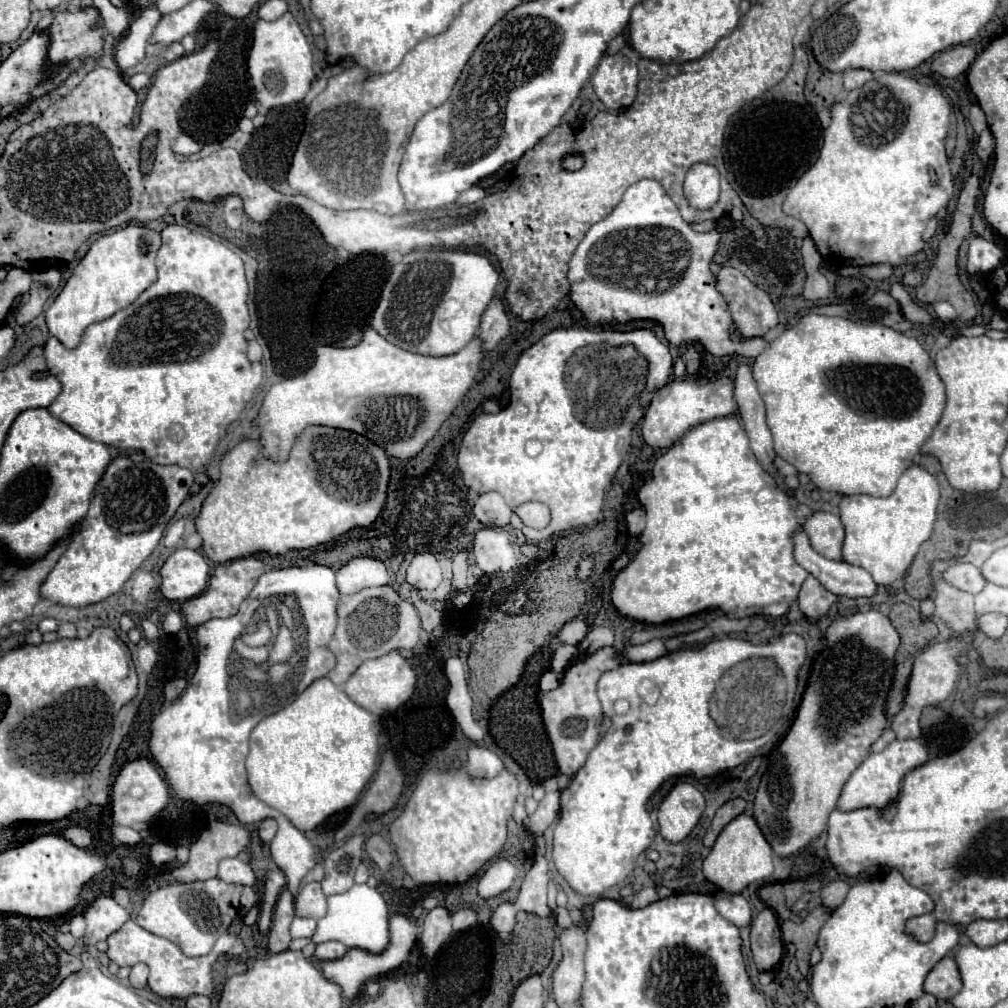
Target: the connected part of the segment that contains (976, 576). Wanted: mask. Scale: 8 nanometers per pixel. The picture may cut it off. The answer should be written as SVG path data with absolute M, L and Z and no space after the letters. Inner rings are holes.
M953 564L949 570L943 572L943 580L959 590L977 594L985 586L985 578L981 576L979 568L973 564Z

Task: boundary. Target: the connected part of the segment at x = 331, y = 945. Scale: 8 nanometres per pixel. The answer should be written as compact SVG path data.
M321 942L315 946L315 958L317 960L337 960L341 956L345 956L347 946L341 942Z

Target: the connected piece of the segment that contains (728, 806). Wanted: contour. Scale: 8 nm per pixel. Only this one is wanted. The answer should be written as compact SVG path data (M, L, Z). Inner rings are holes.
M735 798L735 800L725 802L725 804L715 812L715 818L711 820L711 826L709 826L709 830L707 830L705 838L703 838L703 844L705 844L707 848L711 848L711 846L715 844L715 840L717 840L717 836L721 834L721 830L723 830L733 818L737 818L739 814L743 814L745 810L747 810L747 802L745 802L743 798Z

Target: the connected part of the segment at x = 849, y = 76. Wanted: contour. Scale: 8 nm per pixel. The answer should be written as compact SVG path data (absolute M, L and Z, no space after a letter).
M847 70L843 74L843 88L845 90L855 90L861 88L865 82L869 82L873 74L869 70Z

